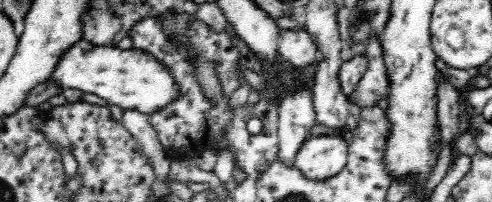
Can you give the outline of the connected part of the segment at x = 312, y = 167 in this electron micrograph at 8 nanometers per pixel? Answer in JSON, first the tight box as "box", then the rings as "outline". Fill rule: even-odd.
{"box":[295,134,348,181],"outline":[[[341,134],[313,136],[303,143],[295,165],[309,181],[327,181],[345,169],[348,144]]]}

